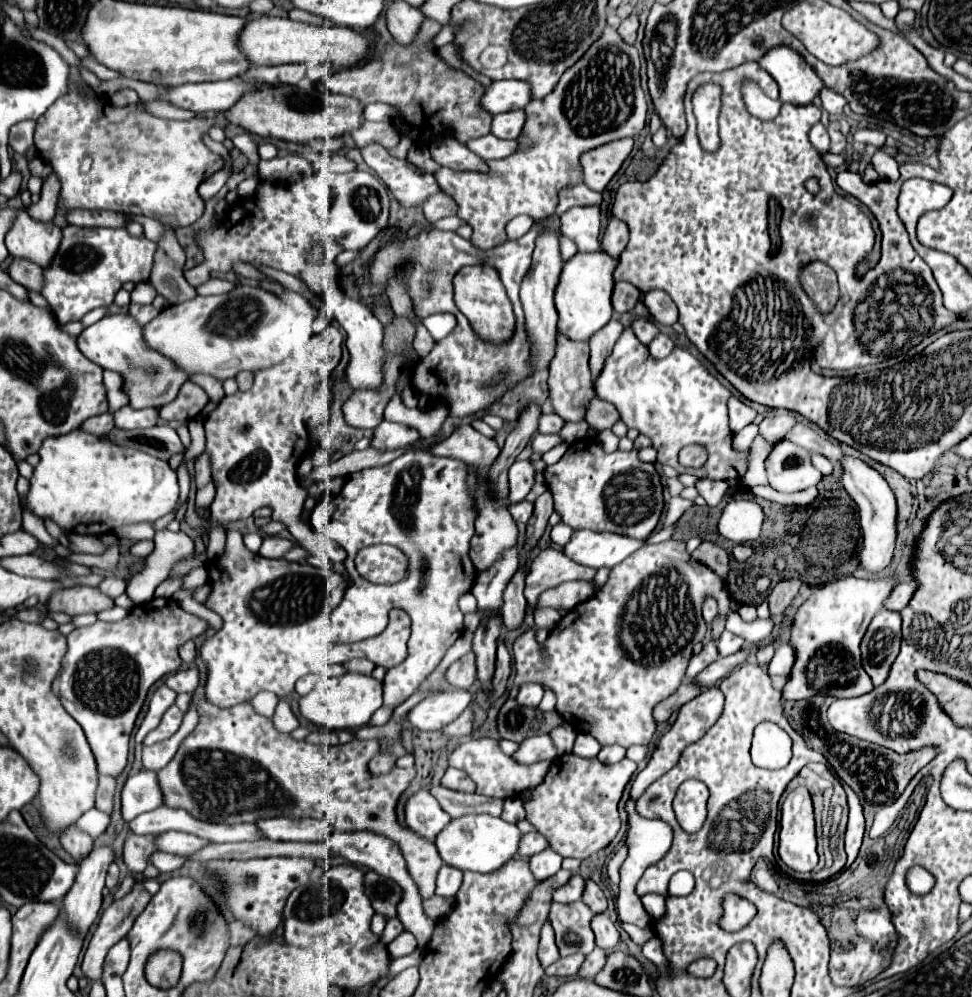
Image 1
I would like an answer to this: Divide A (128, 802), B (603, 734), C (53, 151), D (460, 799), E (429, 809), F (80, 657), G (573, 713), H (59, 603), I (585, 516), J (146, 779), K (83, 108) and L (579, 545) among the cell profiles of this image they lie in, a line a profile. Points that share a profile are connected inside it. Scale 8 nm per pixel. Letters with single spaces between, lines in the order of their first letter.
A J
B G
C K
D
E
F
H
I
L

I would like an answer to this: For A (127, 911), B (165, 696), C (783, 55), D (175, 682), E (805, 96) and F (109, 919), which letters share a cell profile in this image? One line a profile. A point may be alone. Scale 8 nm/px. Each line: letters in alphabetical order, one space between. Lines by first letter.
A F
B
C E
D

